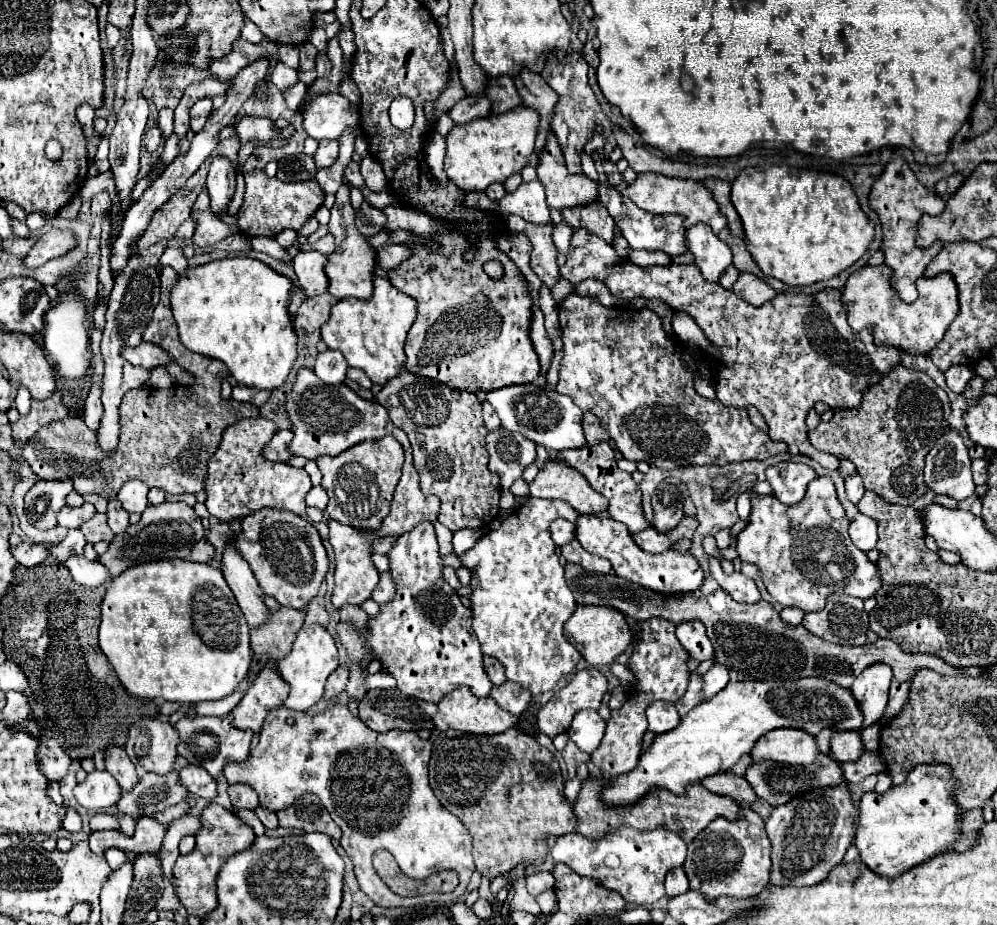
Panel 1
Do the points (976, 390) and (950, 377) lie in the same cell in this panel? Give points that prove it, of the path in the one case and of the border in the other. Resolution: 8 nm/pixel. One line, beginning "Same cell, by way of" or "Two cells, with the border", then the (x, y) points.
Two cells, with the border (962, 394), (965, 391), (966, 385), (969, 383), (969, 380), (972, 380), (975, 374)

